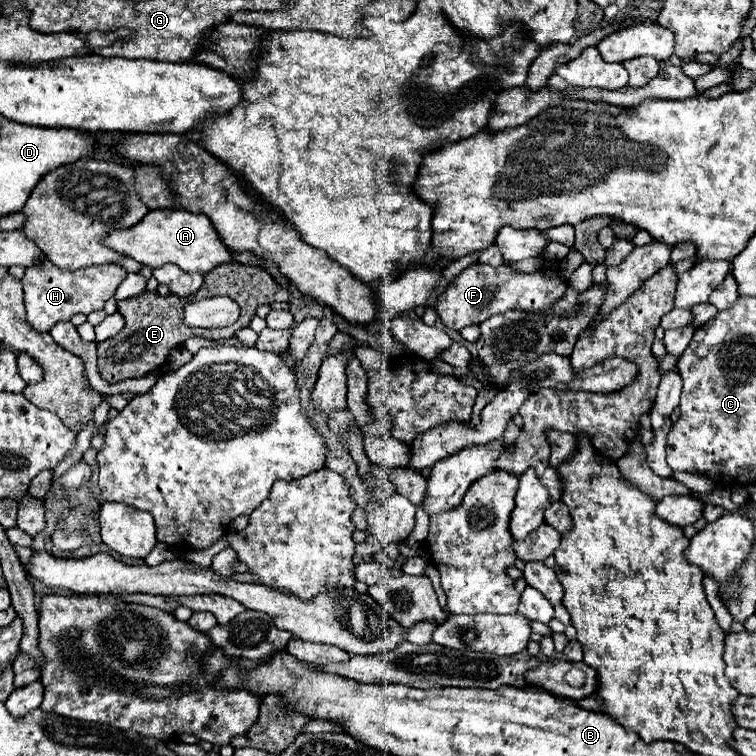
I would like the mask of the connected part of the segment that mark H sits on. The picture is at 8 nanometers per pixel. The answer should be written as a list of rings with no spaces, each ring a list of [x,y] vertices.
[[[44,260],[42,264],[28,268],[22,278],[26,318],[34,330],[50,332],[54,324],[70,320],[74,314],[90,314],[94,310],[102,310],[104,302],[114,296],[116,288],[122,284],[124,278],[126,270],[118,264],[102,264],[68,272],[52,266],[50,260]]]

